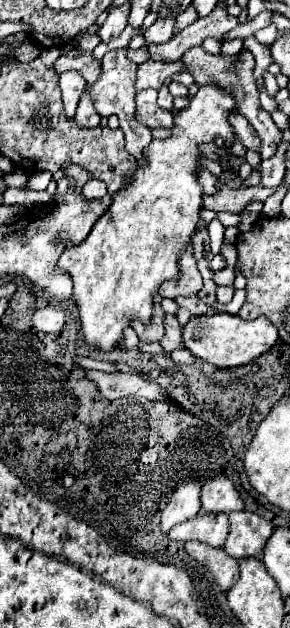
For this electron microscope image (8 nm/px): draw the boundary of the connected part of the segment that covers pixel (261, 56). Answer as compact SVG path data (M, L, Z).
M254 36L244 39L244 48L250 51L255 59L254 76L256 77L258 90L264 89L263 73L268 69L273 59L270 53L270 46L263 45L256 41Z

